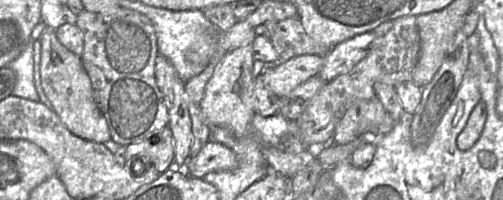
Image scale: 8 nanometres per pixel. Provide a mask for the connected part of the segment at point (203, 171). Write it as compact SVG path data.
M209 140L199 153L189 158L183 170L195 178L203 178L213 171L231 171L238 166L235 153L218 142Z

